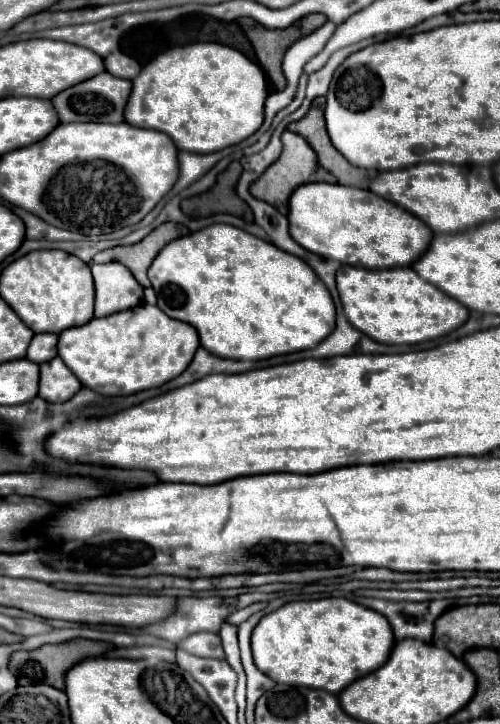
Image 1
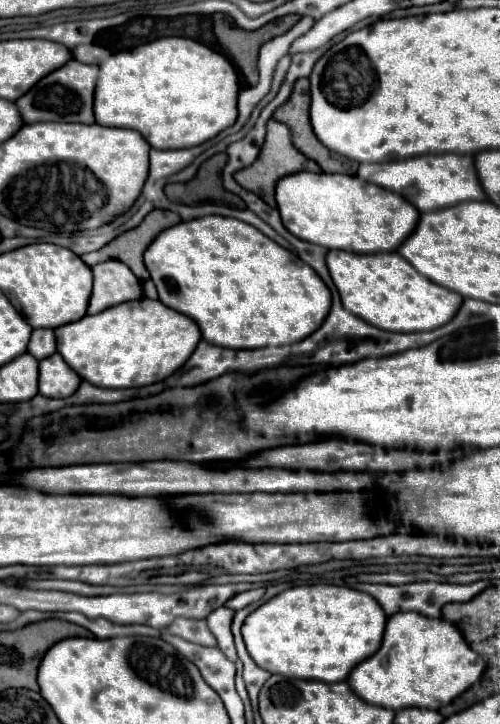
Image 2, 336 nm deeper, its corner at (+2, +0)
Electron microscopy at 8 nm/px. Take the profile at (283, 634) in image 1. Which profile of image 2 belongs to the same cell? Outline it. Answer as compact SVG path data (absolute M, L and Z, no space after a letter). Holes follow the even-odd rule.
M337 585L291 587L255 609L243 623L243 641L261 669L293 679L339 683L381 647L387 617L367 593Z

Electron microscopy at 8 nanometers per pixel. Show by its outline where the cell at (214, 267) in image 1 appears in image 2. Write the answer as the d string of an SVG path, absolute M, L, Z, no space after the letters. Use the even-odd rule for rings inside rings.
M207 215L165 229L145 251L145 265L157 287L159 301L191 317L205 341L227 349L259 349L301 341L313 329L319 329L331 305L329 287L305 261L265 237L253 225L231 217Z

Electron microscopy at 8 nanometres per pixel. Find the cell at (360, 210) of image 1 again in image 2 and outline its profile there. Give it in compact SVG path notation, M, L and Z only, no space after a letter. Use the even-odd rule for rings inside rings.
M301 171L277 183L277 207L283 225L307 243L351 253L389 253L413 233L421 213L397 193L389 193L359 177Z

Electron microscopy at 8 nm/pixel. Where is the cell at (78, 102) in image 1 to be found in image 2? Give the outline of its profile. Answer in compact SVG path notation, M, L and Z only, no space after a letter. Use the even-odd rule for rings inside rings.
M75 59L69 61L69 65L63 65L61 69L49 73L29 93L25 93L25 97L17 99L17 107L21 109L25 123L37 123L37 121L95 123L93 95L95 95L97 75L99 75L97 65L85 65L85 63L75 61Z

